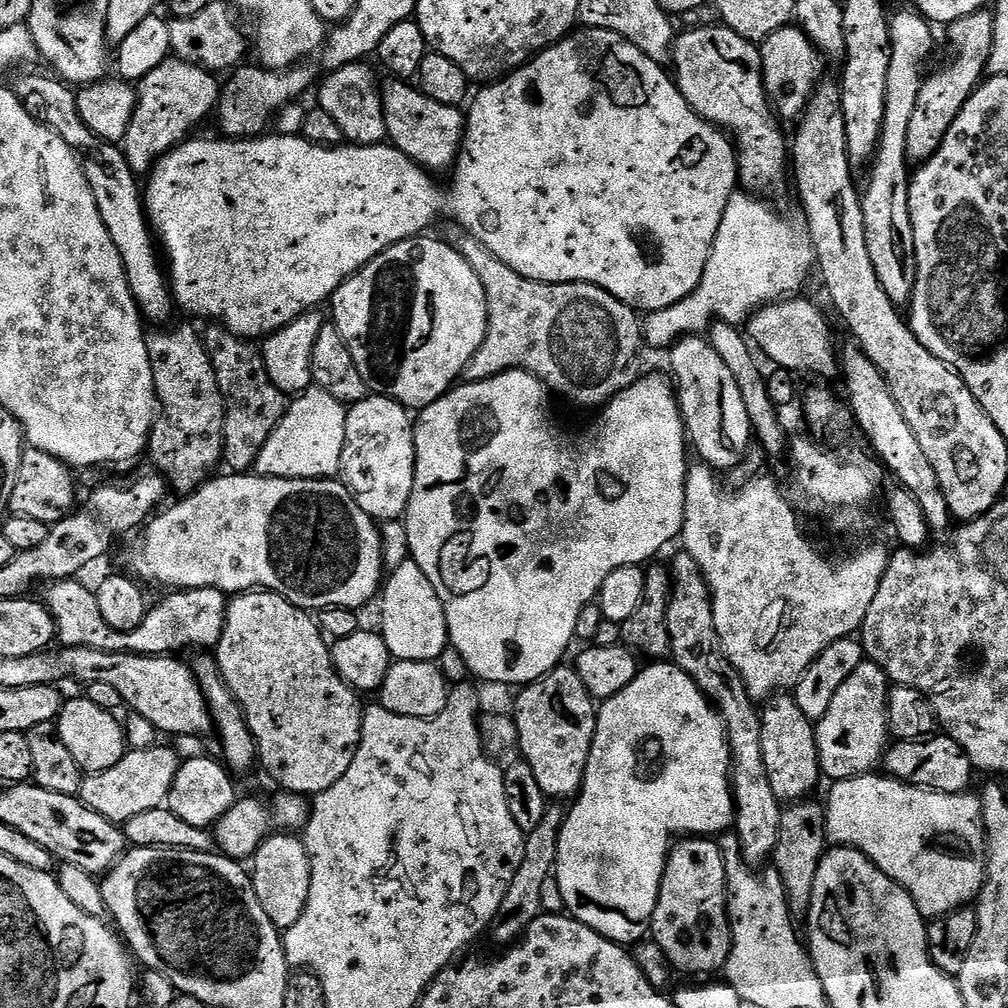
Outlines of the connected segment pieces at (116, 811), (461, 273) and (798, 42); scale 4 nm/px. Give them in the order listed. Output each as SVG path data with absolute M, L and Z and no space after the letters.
M136 748L125 751L122 759L110 770L85 775L79 798L84 805L112 824L123 826L130 818L146 810L165 807L174 774L178 774L182 760L172 748Z
M432 234L412 236L390 246L332 295L330 307L331 323L350 345L354 366L358 366L369 393L384 393L407 410L430 406L452 391L488 330L488 298L474 266L447 239L435 240Z
M789 26L770 34L759 45L762 66L764 67L764 85L773 108L785 121L795 121L804 115L813 93L821 83L825 61L812 40L799 27Z

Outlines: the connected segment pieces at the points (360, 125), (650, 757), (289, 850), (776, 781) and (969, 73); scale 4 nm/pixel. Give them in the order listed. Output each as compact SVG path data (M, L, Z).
M361 62L342 66L338 70L327 73L323 77L320 88L318 107L326 110L330 118L335 118L342 129L345 141L353 144L383 144L388 131L384 121L384 107L382 106L382 84L376 81L376 72L371 63Z
M652 662L647 666L649 668L641 667L637 671L634 682L630 682L626 690L614 694L614 698L605 700L599 705L596 714L596 733L584 775L584 787L575 797L576 805L572 809L569 807L564 817L564 825L561 826L558 838L558 858L554 869L554 879L564 899L567 915L590 926L590 930L602 934L607 940L625 946L636 946L649 935L654 906L658 902L660 883L664 877L664 867L673 843L690 836L716 838L727 833L736 822L736 798L732 790L732 755L728 749L728 735L719 712L716 711L712 701L704 695L704 691L681 668L676 667L675 663Z
M288 832L273 833L260 844L253 856L250 875L262 908L279 931L285 932L294 922L298 922L309 897L312 877L309 854L301 837Z
M776 694L763 705L762 758L766 762L766 774L774 794L781 802L799 802L811 797L822 781L820 755L816 745L816 729L813 721L802 714L795 695Z
M981 10L966 18L958 18L947 25L946 32L952 39L952 57L945 68L929 75L920 87L918 102L914 102L914 115L906 130L906 154L913 165L919 166L936 153L946 138L946 130L954 126L954 118L962 106L972 97L976 87L985 79L990 50L994 46L994 24L996 17L991 11Z

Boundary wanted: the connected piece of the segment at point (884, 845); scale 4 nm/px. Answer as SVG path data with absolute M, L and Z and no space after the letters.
M869 774L866 776L855 776L849 780L837 780L831 785L826 799L826 811L828 814L828 838L833 845L851 846L860 852L865 852L881 870L894 882L898 882L914 898L914 902L920 907L920 913L926 918L946 916L957 908L971 905L979 896L986 877L986 839L984 832L984 818L980 797L968 792L958 794L946 794L945 792L934 792L930 788L918 788L910 784L904 784L900 780L893 780L887 775Z

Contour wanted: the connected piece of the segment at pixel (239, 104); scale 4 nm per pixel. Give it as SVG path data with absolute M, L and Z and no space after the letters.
M301 62L295 68L286 68L283 70L273 70L263 66L255 66L256 68L244 68L240 66L231 73L232 76L223 85L220 93L220 102L218 105L218 117L220 116L220 128L225 137L228 138L251 138L253 136L262 136L269 131L270 125L273 123L274 117L287 107L289 104L299 101L300 95L311 86L315 85L316 68L312 62Z

